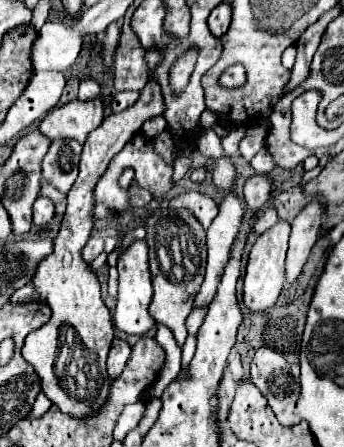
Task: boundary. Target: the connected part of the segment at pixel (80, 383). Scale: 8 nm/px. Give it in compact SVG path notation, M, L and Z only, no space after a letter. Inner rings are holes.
M151 76L151 82L141 92L141 98L135 106L119 114L105 116L103 124L87 136L83 144L79 176L67 194L67 212L55 238L53 254L47 256L47 260L43 260L43 264L39 264L35 272L33 284L35 288L39 288L41 300L49 304L53 316L47 324L25 338L23 358L35 368L41 380L41 392L63 414L77 420L85 420L91 414L99 412L107 404L111 394L111 378L107 374L105 362L113 340L113 318L109 314L109 308L101 300L97 276L91 272L89 264L81 260L81 248L93 228L93 188L111 158L123 148L123 144L127 144L127 140L131 140L139 132L145 120L159 114L163 114L163 96L159 94L159 86Z

